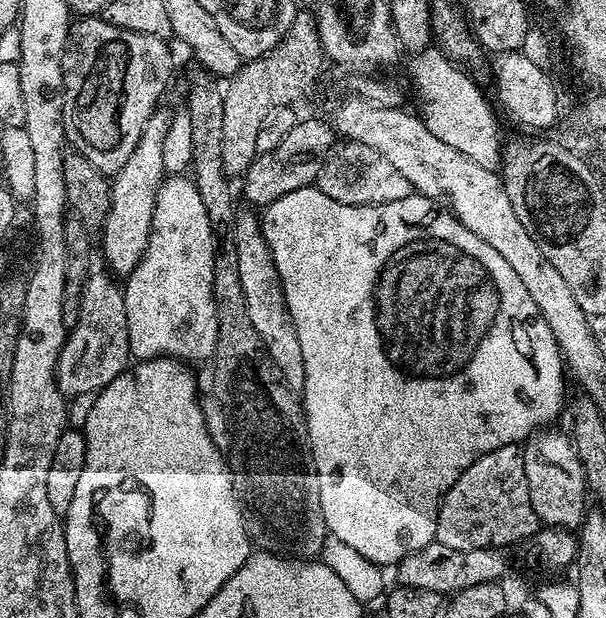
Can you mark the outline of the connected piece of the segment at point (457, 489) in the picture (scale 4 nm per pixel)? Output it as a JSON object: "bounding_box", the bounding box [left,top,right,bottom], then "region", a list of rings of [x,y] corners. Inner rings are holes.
{"bounding_box":[436,445,538,550],"region":[[[519,445],[498,448],[470,464],[448,489],[436,517],[436,541],[455,550],[508,548],[511,542],[531,539],[538,519],[530,504],[524,455]]]}

